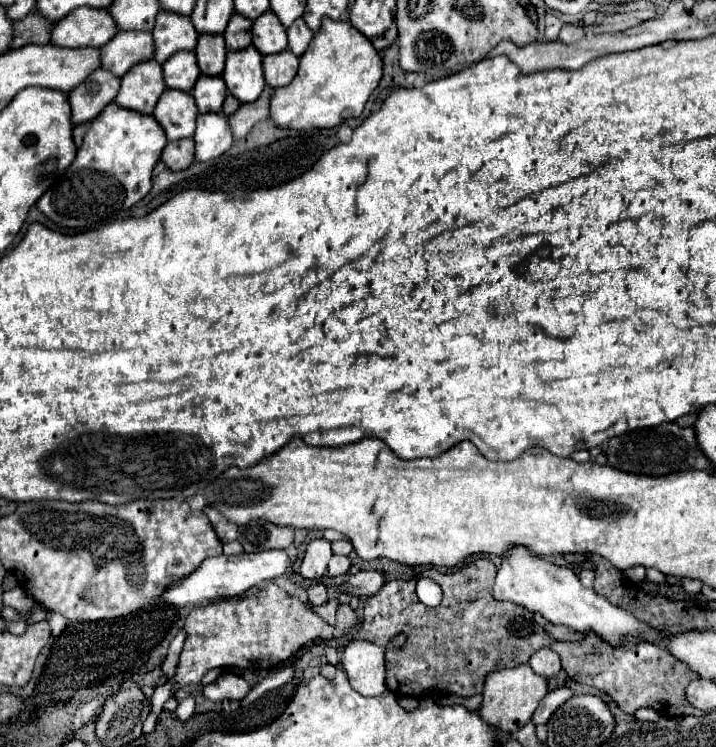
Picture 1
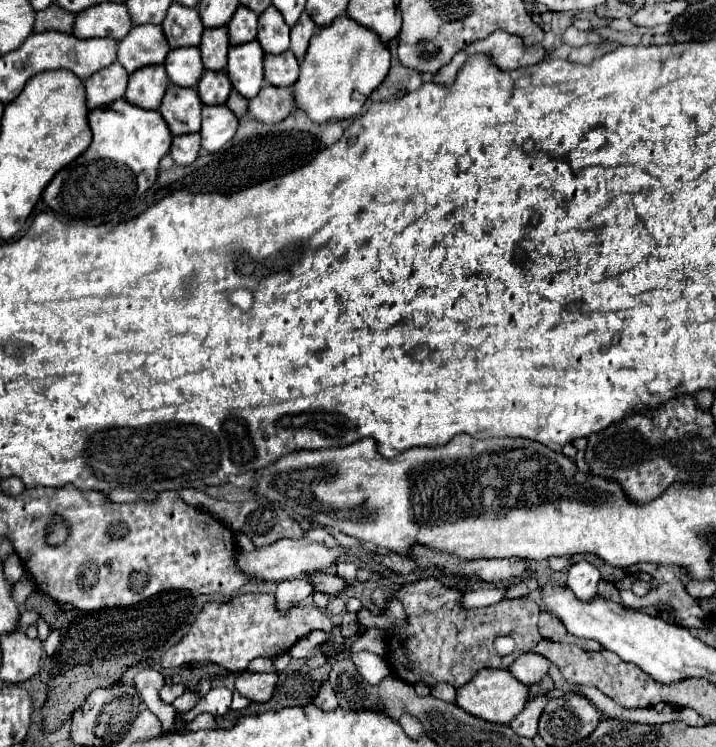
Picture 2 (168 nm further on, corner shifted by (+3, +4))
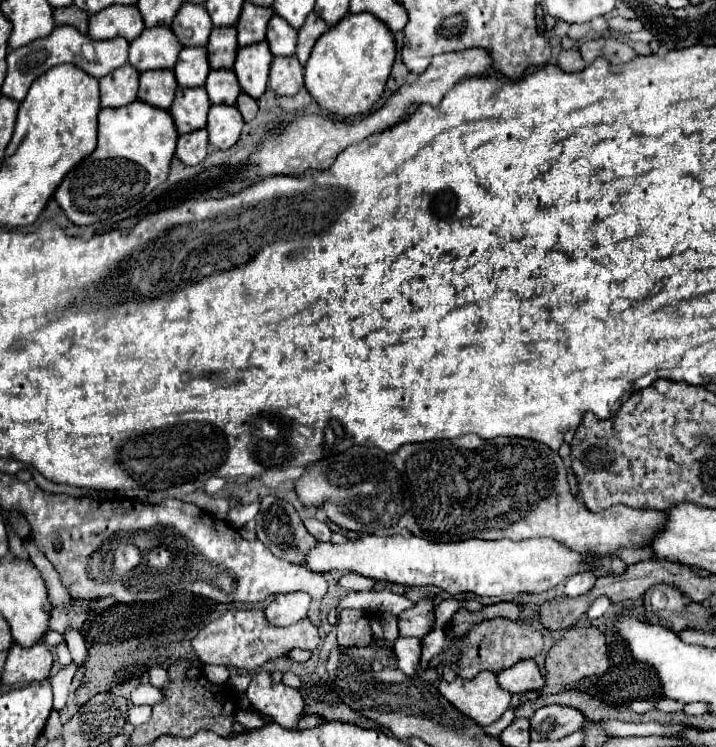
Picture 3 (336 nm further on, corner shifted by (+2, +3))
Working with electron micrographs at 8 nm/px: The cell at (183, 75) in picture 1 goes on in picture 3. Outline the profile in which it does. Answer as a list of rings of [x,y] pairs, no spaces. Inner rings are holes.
[[[183,48],[173,72],[177,76],[179,86],[185,86],[185,88],[203,86],[207,74],[211,72],[205,48],[197,48],[197,50]]]

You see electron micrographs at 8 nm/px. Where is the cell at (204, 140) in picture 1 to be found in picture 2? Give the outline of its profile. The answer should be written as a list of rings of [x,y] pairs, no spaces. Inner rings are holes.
[[[204,105],[202,107],[202,149],[214,153],[222,149],[236,133],[238,119],[226,105]]]

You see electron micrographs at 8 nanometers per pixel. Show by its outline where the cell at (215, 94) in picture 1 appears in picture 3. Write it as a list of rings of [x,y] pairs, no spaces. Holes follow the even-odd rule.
[[[211,70],[205,88],[213,104],[235,104],[241,94],[241,86],[233,70]]]

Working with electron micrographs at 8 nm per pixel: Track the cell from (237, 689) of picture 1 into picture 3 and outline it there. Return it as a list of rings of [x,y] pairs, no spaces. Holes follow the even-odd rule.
[[[267,672],[253,676],[253,682],[247,688],[247,698],[255,710],[273,718],[273,722],[283,728],[295,728],[297,722],[307,716],[305,700],[299,690],[285,684],[275,684]]]

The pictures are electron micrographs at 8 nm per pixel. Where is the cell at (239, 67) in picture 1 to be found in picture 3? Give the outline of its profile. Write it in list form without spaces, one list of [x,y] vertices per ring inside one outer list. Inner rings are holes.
[[[267,42],[239,48],[233,72],[237,74],[243,92],[247,92],[253,98],[259,98],[265,92],[271,62],[273,54]]]

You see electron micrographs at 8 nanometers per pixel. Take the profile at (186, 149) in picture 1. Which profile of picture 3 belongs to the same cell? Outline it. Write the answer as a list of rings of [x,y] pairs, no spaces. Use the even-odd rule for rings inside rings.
[[[195,130],[191,134],[183,134],[179,136],[177,142],[177,152],[175,156],[187,164],[187,166],[195,166],[199,162],[205,160],[207,156],[207,146],[209,146],[209,138],[207,138],[207,130]]]

